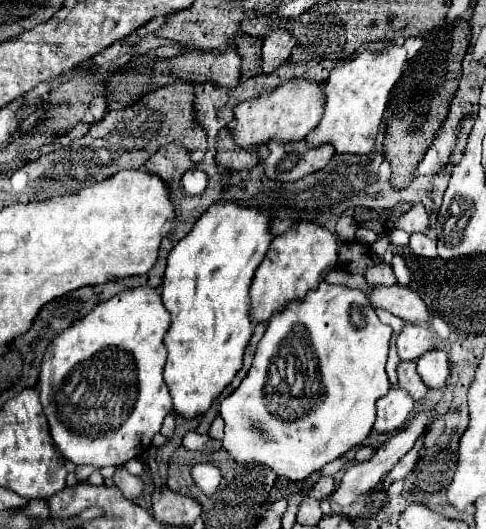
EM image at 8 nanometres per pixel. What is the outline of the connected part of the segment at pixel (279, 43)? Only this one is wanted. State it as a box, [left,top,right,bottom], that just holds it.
[263,28,297,72]

